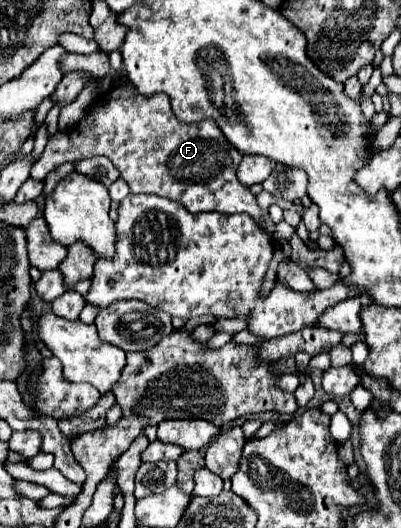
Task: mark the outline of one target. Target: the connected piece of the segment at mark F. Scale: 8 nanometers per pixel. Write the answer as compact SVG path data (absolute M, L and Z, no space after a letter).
M127 76L121 86L99 98L73 130L57 132L49 138L41 158L33 166L33 178L43 182L57 166L99 154L115 164L135 194L157 194L181 202L193 214L213 210L223 214L247 212L261 222L271 236L275 234L269 212L261 210L255 194L237 180L241 154L225 142L217 124L213 120L199 124L177 122L169 106L169 96L155 94L153 98L145 98L127 82Z

